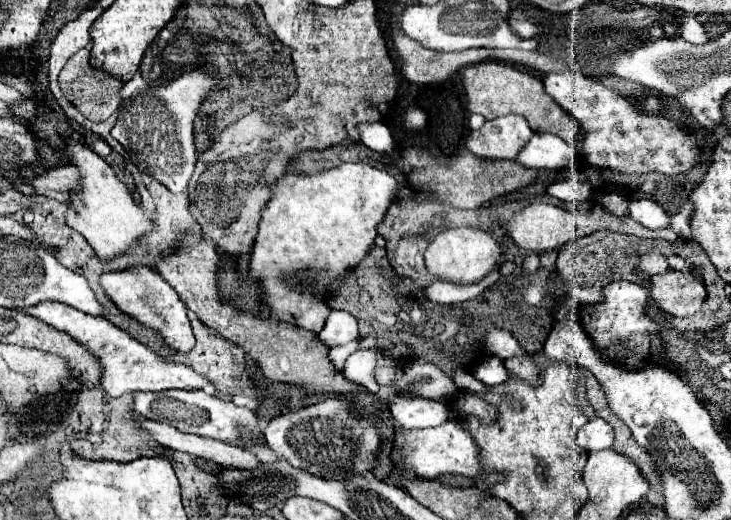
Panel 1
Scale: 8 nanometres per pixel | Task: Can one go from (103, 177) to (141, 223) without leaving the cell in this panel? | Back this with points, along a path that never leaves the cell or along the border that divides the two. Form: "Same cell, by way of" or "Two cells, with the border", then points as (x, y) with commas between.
Same cell, by way of (113, 206)

